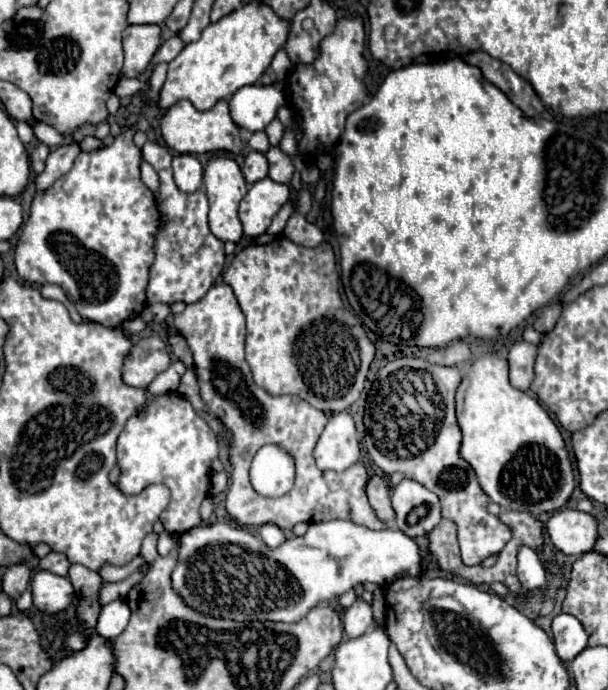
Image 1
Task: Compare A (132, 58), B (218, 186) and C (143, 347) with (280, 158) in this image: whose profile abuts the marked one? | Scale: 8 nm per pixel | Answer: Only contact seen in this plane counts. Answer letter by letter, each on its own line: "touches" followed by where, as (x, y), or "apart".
A: apart
B: apart
C: apart

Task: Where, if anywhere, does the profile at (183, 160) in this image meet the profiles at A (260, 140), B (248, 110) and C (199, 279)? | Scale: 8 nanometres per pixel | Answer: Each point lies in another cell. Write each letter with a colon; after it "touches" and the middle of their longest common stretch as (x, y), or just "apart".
A: apart
B: apart
C: touches (175, 182)

